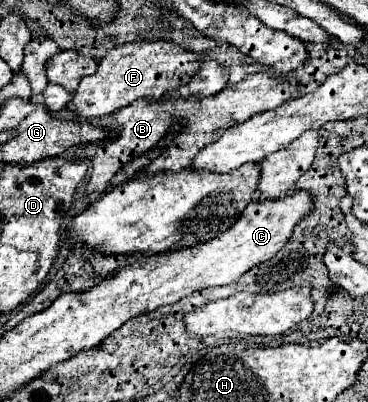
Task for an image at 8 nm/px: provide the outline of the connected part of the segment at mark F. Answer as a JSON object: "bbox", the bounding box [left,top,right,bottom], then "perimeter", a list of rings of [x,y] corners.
{"bbox":[66,40,202,120],"perimeter":[[[158,40],[128,42],[128,44],[114,46],[98,62],[98,70],[92,76],[80,80],[80,86],[74,92],[74,98],[70,100],[66,110],[86,120],[86,118],[100,118],[100,116],[114,114],[116,110],[130,106],[140,98],[160,100],[168,92],[188,84],[190,76],[200,68],[200,62],[202,56]]]}

